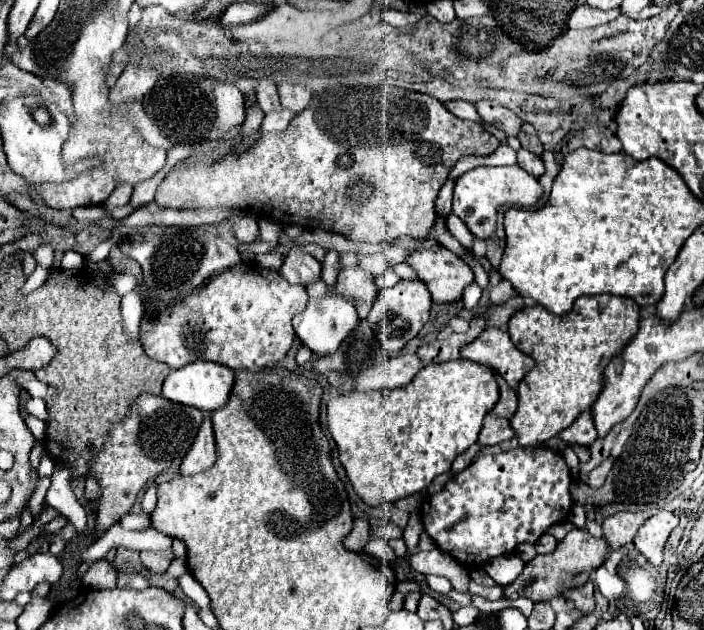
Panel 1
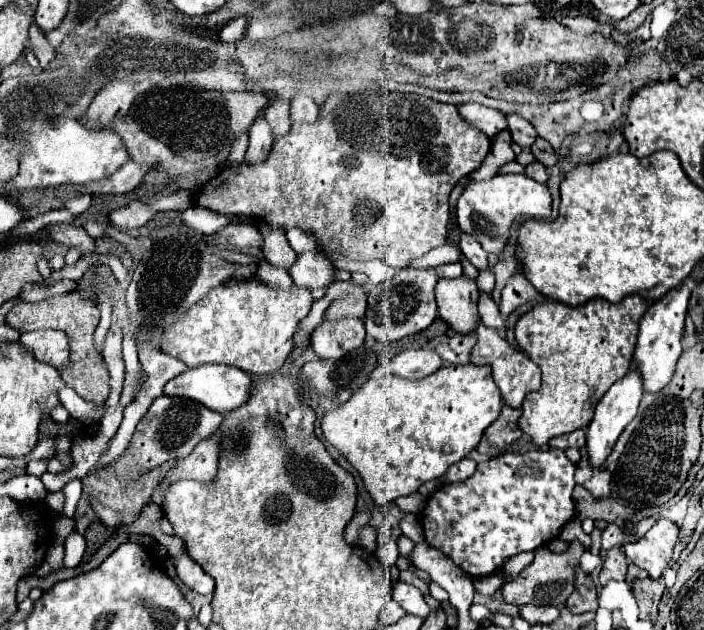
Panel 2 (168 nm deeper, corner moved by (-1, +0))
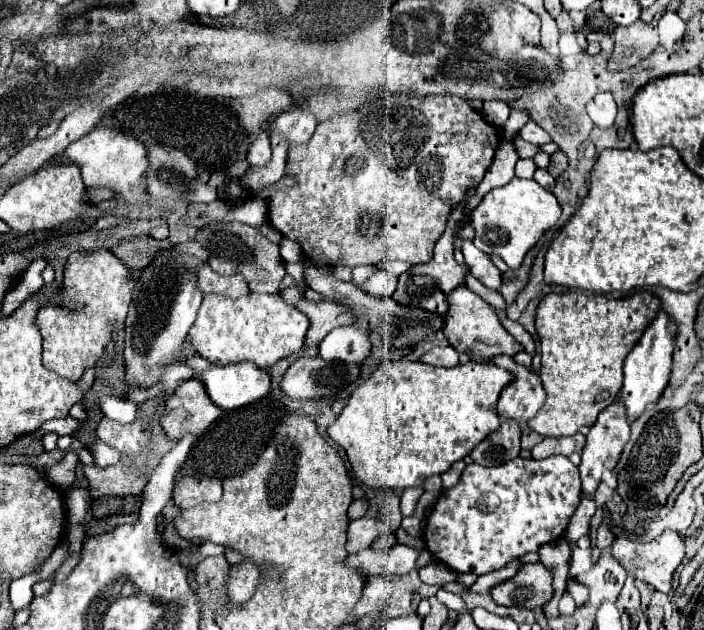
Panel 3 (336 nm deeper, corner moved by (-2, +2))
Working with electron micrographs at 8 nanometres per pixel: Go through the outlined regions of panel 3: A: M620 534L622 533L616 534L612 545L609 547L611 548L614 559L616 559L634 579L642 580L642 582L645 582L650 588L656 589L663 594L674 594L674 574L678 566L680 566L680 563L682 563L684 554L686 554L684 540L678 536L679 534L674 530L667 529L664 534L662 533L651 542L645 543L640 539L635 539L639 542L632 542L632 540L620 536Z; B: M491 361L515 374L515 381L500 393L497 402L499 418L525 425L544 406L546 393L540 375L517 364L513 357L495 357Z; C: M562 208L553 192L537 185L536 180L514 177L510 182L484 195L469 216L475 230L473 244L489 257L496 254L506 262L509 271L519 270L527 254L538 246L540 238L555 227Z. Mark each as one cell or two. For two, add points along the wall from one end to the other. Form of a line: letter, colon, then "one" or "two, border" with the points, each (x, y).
A: one
B: one
C: one

